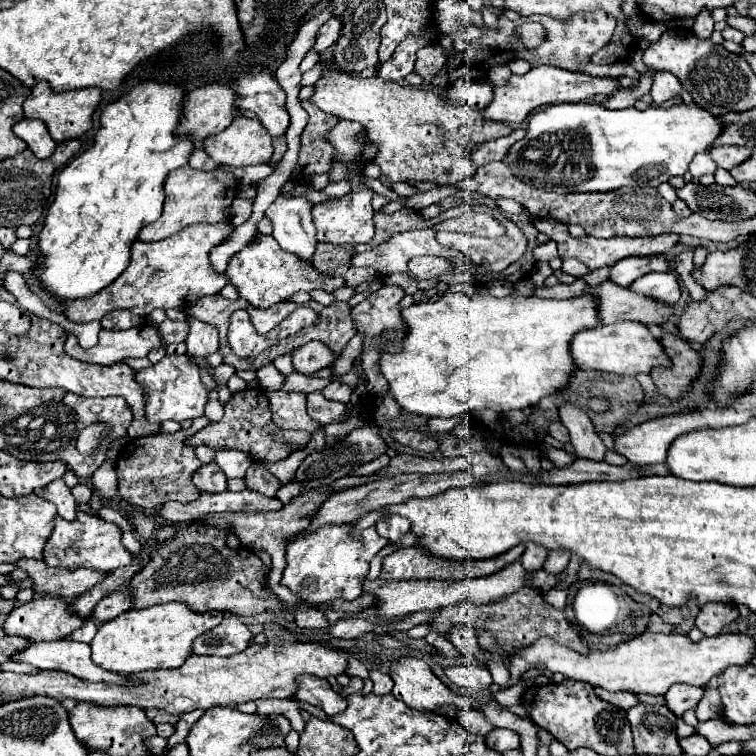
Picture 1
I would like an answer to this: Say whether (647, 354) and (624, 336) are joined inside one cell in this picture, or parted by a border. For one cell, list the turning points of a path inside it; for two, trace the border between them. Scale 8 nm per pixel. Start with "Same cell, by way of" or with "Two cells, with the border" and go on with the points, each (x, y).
Same cell, by way of (636, 343)

